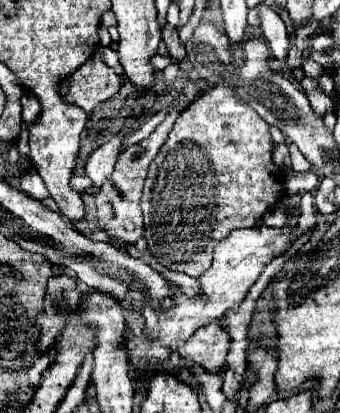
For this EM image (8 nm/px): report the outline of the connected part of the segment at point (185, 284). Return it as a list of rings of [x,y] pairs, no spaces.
[[[152,263],[152,267],[154,267],[158,273],[162,273],[164,279],[168,279],[168,281],[174,283],[174,285],[178,285],[188,297],[198,297],[198,295],[202,295],[202,289],[198,289],[200,285],[198,285],[196,279],[192,279],[192,277],[188,277],[188,275],[184,275],[184,273],[172,273],[172,271],[168,271],[166,267],[156,265],[156,263]]]

